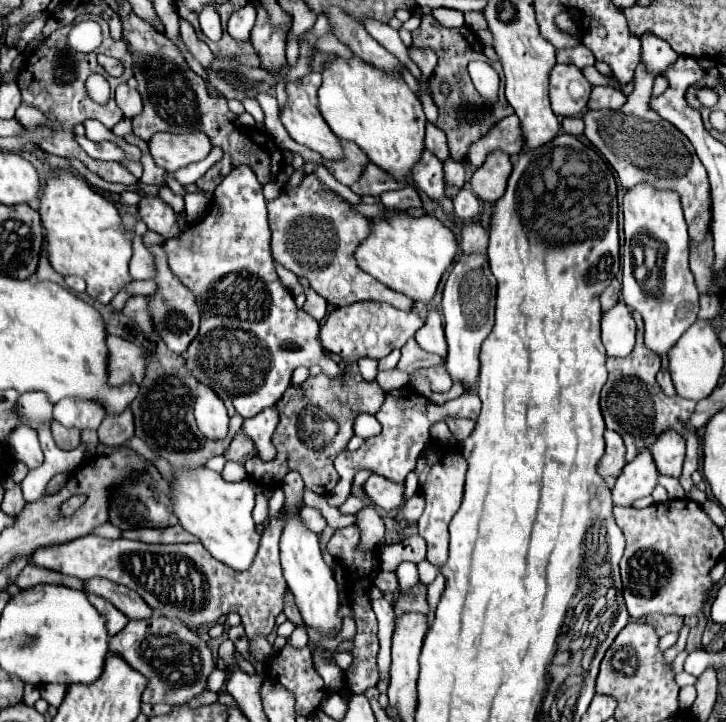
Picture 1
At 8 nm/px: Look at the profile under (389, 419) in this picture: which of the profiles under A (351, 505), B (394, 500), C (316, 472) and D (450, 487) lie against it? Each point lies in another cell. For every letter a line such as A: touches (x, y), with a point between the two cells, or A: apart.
A: touches (345, 500)
B: touches (387, 478)
C: touches (336, 471)
D: touches (420, 453)

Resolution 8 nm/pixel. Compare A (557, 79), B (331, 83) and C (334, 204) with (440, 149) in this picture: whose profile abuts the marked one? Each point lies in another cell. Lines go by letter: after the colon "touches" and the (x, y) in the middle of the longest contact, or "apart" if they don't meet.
A: apart
B: touches (423, 136)
C: apart

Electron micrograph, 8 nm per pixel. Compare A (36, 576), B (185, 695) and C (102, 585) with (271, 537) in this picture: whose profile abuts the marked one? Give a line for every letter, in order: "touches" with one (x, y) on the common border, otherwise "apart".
A: touches (57, 571)
B: touches (175, 619)
C: touches (127, 587)

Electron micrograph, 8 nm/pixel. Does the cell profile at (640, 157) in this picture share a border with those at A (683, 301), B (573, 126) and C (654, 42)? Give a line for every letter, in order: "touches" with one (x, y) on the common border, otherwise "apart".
A: touches (678, 196)
B: touches (583, 123)
C: touches (649, 69)

